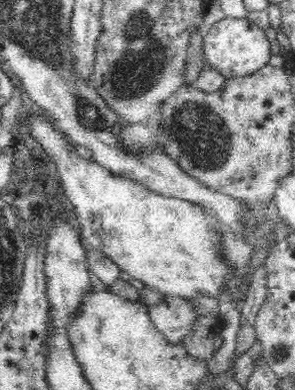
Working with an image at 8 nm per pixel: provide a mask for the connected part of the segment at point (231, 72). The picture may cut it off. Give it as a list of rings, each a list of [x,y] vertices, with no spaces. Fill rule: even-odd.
[[[226,17],[207,29],[203,38],[203,56],[207,65],[225,78],[254,74],[270,60],[270,42],[266,33],[256,23],[244,18]]]

